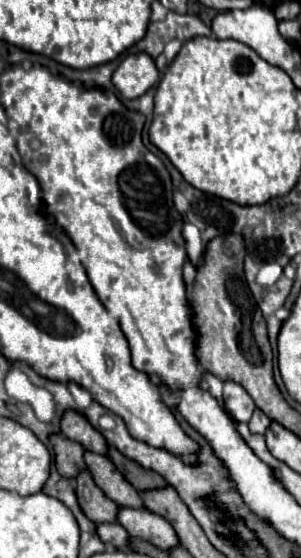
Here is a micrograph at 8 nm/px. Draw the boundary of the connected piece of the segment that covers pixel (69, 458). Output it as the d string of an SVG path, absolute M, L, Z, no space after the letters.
M52 434L50 444L54 448L56 468L64 478L74 478L80 470L86 468L82 458L84 448L78 442L72 442L70 438L64 438L62 434Z

